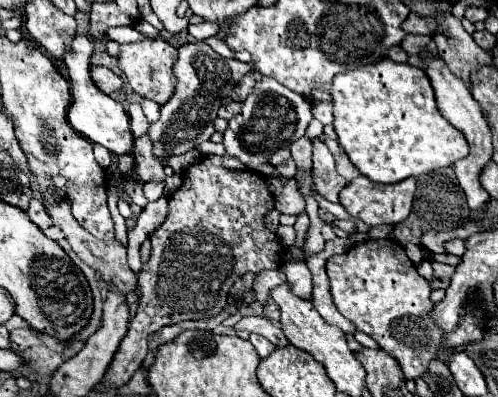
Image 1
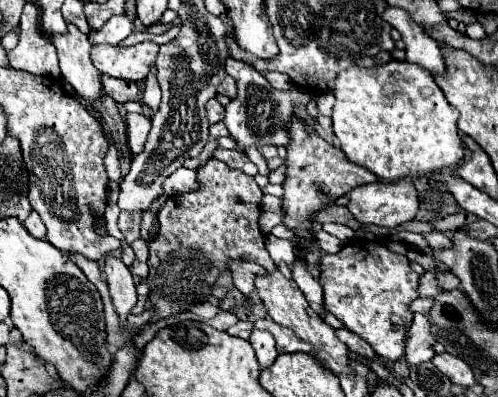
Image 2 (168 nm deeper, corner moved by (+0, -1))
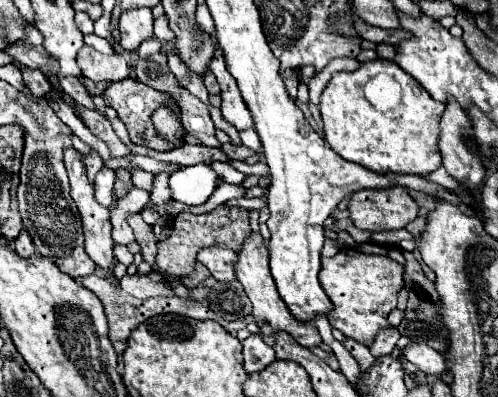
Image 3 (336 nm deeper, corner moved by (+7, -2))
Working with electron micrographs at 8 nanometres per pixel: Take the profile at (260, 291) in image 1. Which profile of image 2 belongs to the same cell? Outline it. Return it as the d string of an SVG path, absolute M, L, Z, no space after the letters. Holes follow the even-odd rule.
M229 261L229 271L233 275L233 285L243 293L249 295L255 285L257 275L265 275L265 269L253 261Z

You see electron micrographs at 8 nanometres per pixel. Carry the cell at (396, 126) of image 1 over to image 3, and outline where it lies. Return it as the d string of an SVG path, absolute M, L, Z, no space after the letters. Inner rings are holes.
M372 60L364 62L354 72L336 72L320 96L320 114L324 120L324 136L330 148L344 160L356 162L372 172L394 172L394 174L420 174L426 176L442 166L442 156L438 148L440 116L444 104L432 100L432 96L404 72L392 60Z

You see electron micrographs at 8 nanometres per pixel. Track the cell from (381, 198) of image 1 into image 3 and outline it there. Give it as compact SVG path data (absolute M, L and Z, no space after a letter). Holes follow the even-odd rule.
M402 186L382 190L358 190L348 202L356 228L382 232L404 228L418 216L418 204Z

